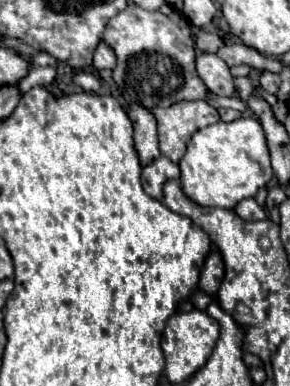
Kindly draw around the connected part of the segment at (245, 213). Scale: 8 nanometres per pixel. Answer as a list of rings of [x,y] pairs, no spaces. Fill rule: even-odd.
[[[243,199],[243,201],[235,207],[235,213],[237,213],[241,219],[245,219],[245,221],[261,221],[261,219],[267,217],[265,209],[259,207],[255,199]]]

